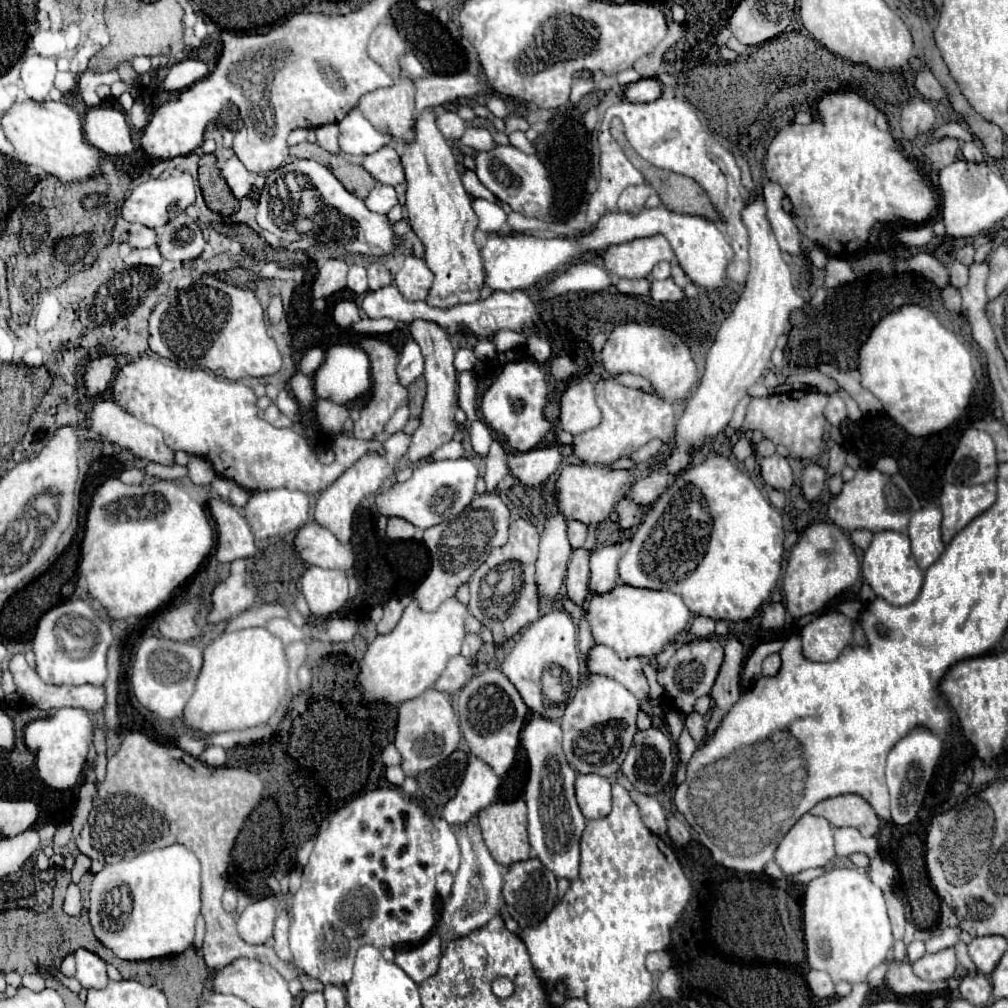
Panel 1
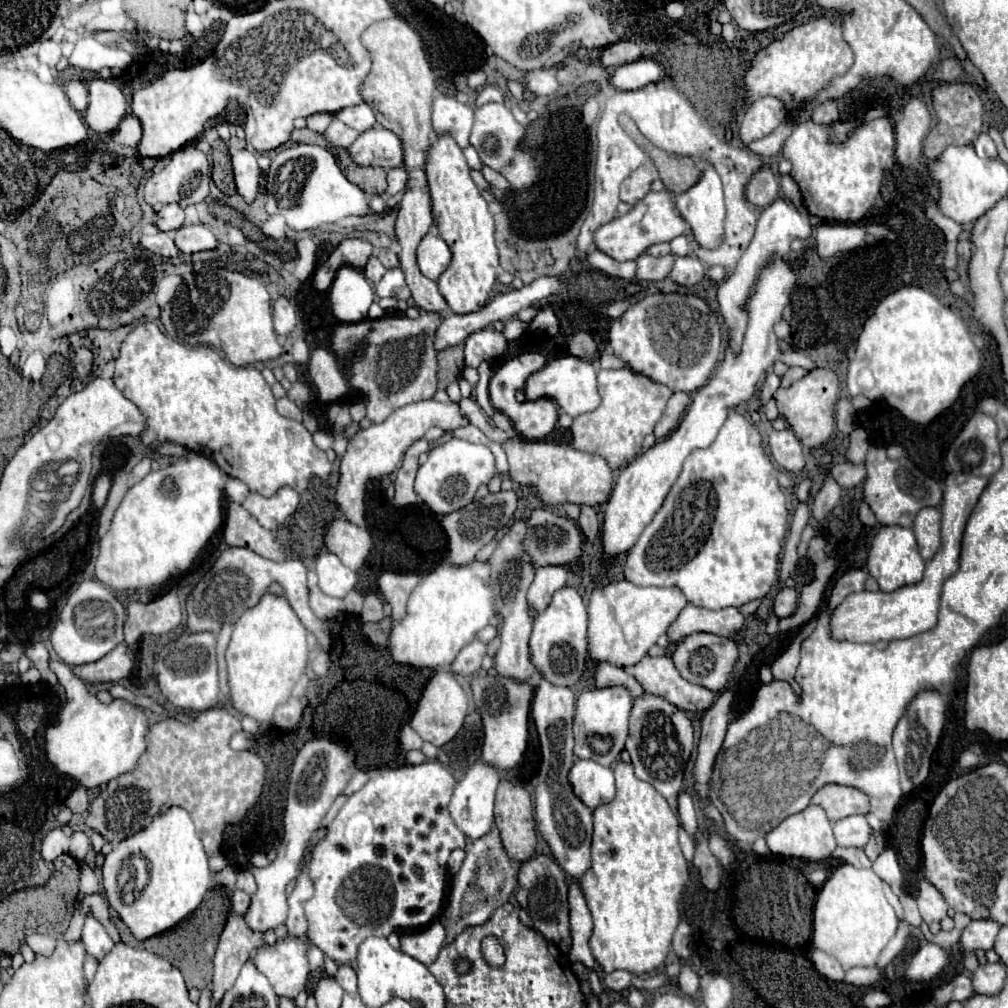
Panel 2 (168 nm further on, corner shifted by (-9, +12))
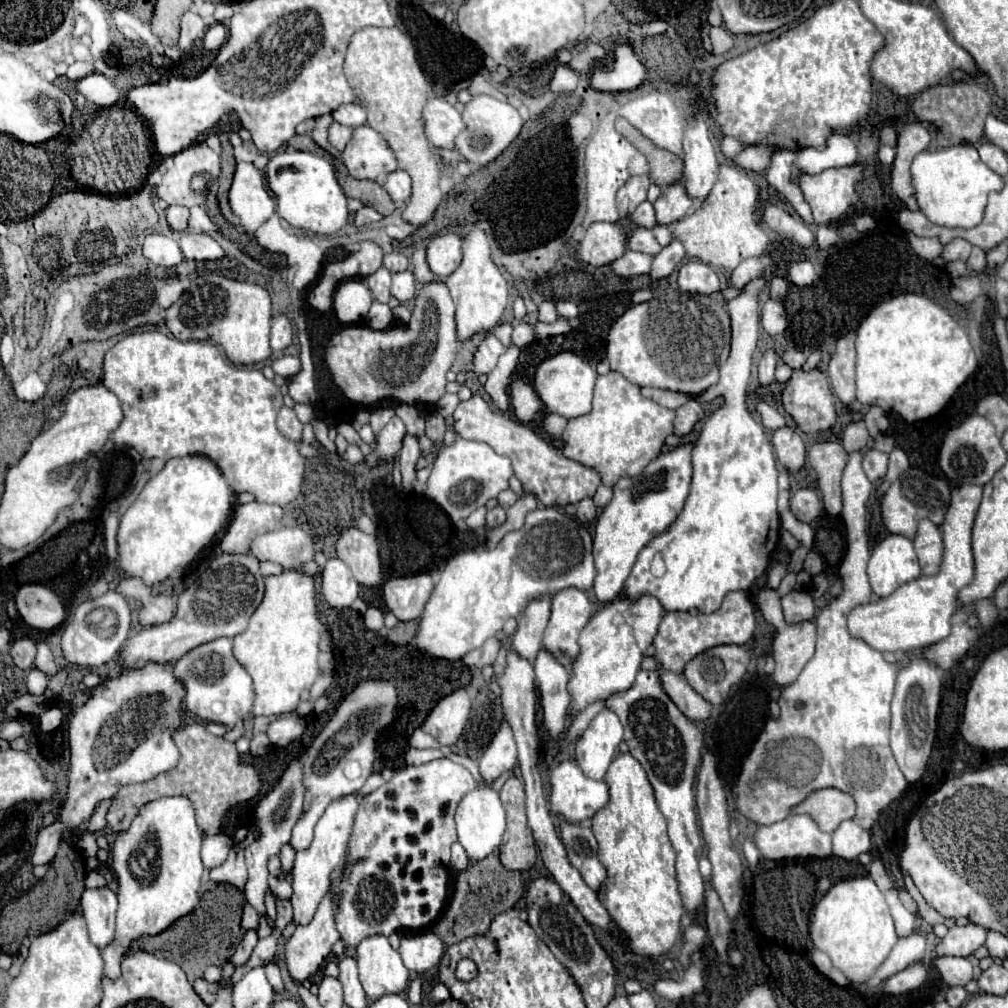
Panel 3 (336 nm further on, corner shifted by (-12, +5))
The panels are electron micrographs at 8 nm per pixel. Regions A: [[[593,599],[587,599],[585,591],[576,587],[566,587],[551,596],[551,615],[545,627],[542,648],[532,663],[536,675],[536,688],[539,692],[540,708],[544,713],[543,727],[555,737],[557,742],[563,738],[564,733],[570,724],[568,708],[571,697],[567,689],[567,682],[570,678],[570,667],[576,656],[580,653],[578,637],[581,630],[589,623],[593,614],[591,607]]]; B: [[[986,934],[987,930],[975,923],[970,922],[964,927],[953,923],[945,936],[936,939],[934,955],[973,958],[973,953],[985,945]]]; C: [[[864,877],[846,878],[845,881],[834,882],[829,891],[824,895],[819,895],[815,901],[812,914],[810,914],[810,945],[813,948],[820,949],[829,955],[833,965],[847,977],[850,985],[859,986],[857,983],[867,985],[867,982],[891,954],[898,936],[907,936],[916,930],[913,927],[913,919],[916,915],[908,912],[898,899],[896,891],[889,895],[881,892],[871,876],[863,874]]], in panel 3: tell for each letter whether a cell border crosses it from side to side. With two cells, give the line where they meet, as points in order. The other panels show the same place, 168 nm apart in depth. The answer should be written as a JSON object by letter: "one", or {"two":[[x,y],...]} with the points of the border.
{"A":{"two":[[542,648],[545,647],[564,666],[569,668]]},"B":"one","C":{"two":[[886,895],[887,906],[894,920],[893,926],[898,935]]}}

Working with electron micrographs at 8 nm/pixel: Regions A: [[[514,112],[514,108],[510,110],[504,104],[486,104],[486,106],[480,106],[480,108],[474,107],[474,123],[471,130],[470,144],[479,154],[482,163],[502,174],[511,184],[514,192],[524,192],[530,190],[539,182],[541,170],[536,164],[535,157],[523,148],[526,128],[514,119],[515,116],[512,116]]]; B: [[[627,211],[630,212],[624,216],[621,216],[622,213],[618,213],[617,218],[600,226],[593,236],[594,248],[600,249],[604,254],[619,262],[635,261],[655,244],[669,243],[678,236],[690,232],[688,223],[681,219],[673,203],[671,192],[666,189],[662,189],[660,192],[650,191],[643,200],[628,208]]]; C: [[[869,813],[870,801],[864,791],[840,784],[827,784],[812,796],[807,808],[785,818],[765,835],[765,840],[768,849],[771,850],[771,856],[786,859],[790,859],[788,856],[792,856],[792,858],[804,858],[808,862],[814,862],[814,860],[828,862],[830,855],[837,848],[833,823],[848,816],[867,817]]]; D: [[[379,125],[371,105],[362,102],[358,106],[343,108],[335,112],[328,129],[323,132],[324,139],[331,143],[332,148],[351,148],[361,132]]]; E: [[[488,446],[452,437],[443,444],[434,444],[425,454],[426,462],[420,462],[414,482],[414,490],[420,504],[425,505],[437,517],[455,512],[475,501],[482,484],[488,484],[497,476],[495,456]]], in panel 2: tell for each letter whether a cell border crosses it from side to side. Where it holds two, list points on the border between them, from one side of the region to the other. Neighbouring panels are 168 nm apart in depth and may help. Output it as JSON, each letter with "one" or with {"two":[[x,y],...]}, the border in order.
{"A":"one","B":"one","C":{"two":[[810,805],[819,805],[832,823]]},"D":{"two":[[334,115],[347,125],[359,132]]},"E":"one"}

